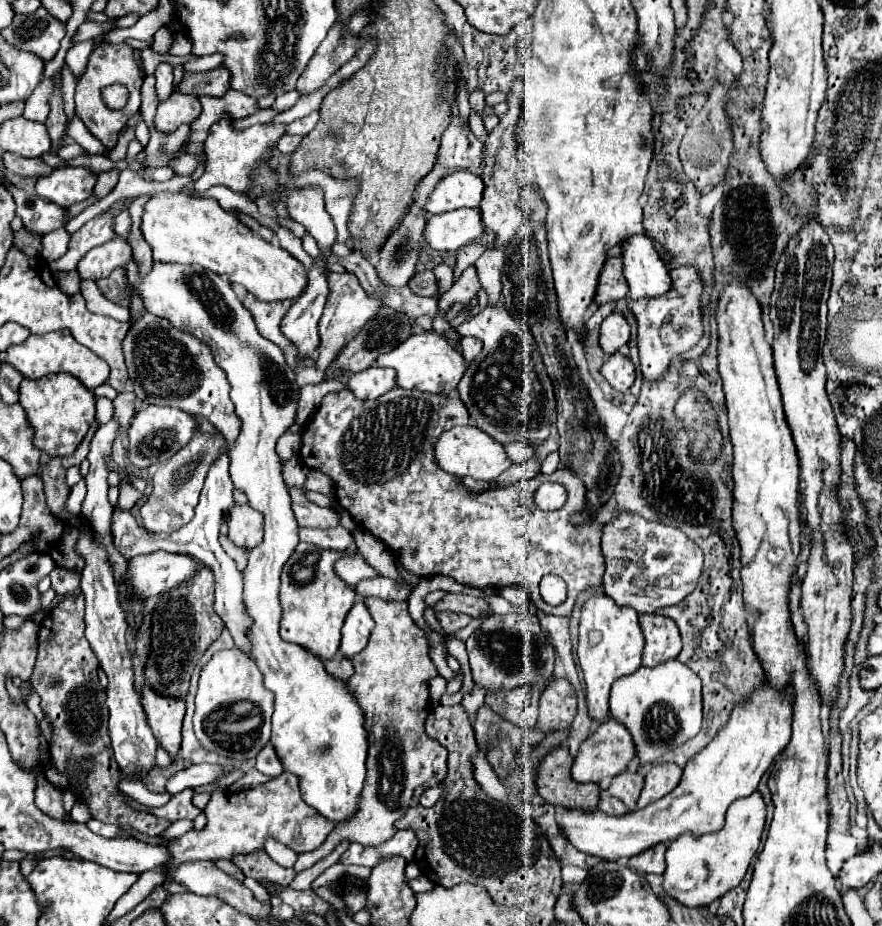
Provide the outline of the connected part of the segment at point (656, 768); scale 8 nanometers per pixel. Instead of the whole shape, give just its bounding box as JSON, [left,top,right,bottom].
[637,762,683,808]

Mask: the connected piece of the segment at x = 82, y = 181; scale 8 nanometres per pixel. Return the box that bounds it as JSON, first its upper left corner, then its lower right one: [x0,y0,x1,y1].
[35,168,97,208]

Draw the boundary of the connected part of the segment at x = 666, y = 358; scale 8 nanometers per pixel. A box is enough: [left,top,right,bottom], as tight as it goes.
[629,266,703,384]

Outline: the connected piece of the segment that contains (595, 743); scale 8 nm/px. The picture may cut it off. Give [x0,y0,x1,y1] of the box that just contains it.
[571,718,637,782]

